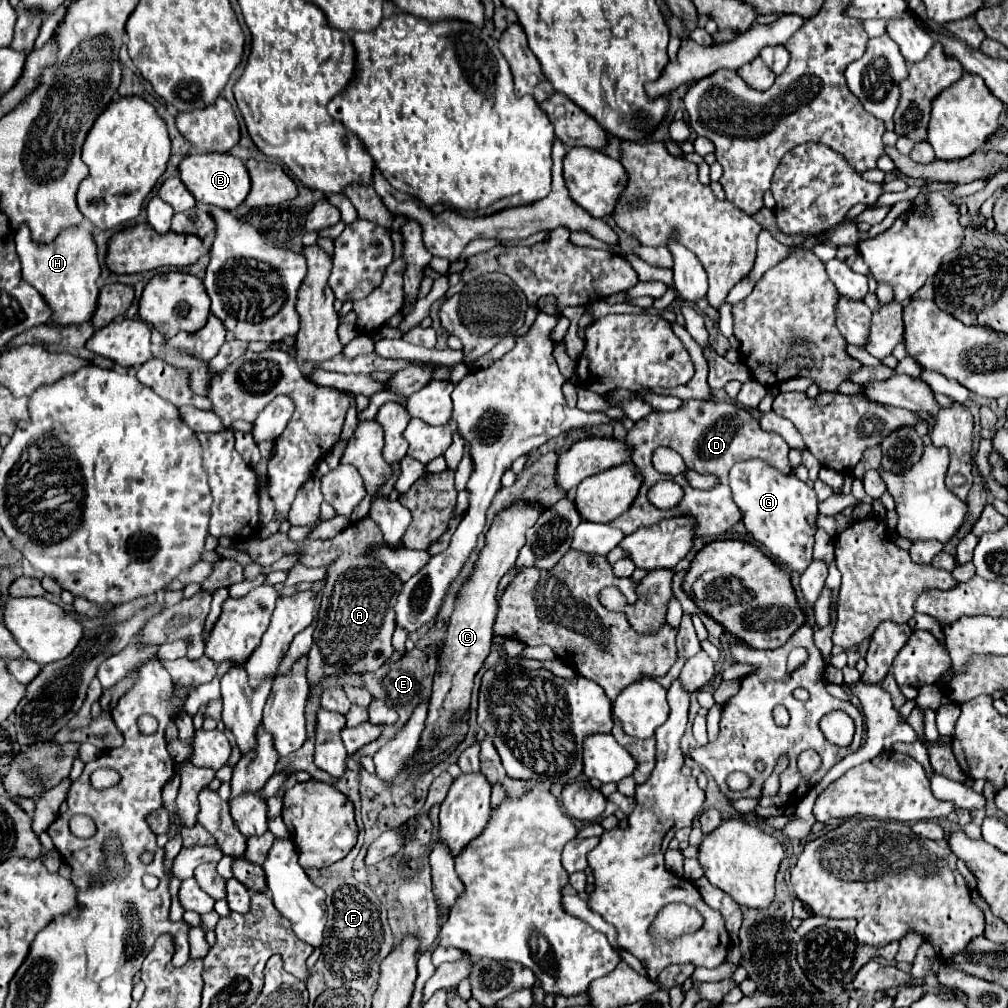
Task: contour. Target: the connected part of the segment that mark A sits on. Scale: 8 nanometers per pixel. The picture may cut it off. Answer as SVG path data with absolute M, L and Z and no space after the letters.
M365 517L357 523L351 523L345 531L325 541L305 539L295 543L287 537L287 533L277 531L267 539L249 537L239 541L235 547L249 553L251 559L263 567L271 567L283 555L295 551L303 553L297 564L312 568L327 567L321 609L309 651L309 685L317 685L323 675L333 675L335 671L377 671L393 655L391 637L395 629L395 603L399 591L403 589L403 581L371 555L375 547L389 547L373 519Z

